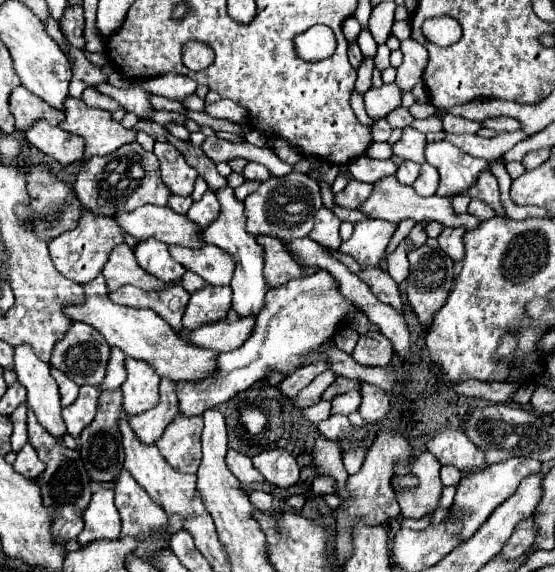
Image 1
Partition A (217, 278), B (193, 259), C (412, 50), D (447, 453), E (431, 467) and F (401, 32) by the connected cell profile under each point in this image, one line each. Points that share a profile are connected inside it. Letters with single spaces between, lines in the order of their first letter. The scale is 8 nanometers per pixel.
A B
C
D
E
F

